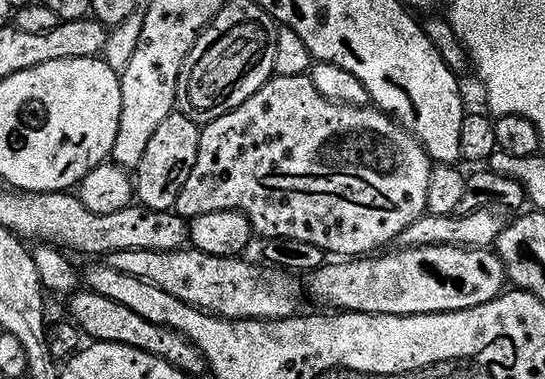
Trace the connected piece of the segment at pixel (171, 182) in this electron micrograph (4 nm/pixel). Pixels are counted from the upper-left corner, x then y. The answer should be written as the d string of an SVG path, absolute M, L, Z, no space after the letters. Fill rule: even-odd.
M173 113L159 125L153 139L146 145L145 155L141 159L134 175L134 195L148 213L168 213L173 210L192 172L192 166L198 161L200 152L199 126L195 127L186 116Z

